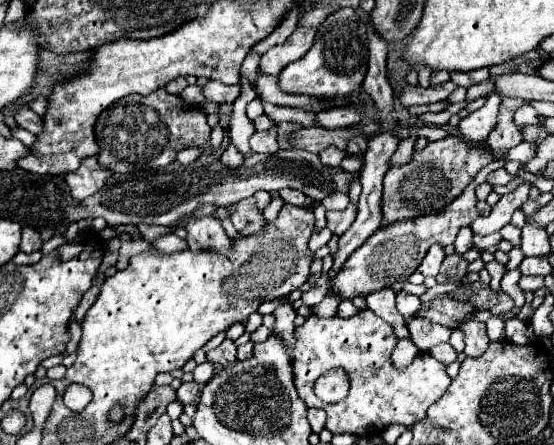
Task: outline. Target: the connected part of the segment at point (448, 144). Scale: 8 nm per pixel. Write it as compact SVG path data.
M447 137L441 141L427 143L425 149L415 151L409 163L395 165L385 175L385 189L383 189L383 201L381 201L381 227L415 219L423 215L433 215L443 211L453 199L457 199L463 189L475 179L481 167L489 165L493 161L493 153L489 153L489 145L471 145L461 137Z

